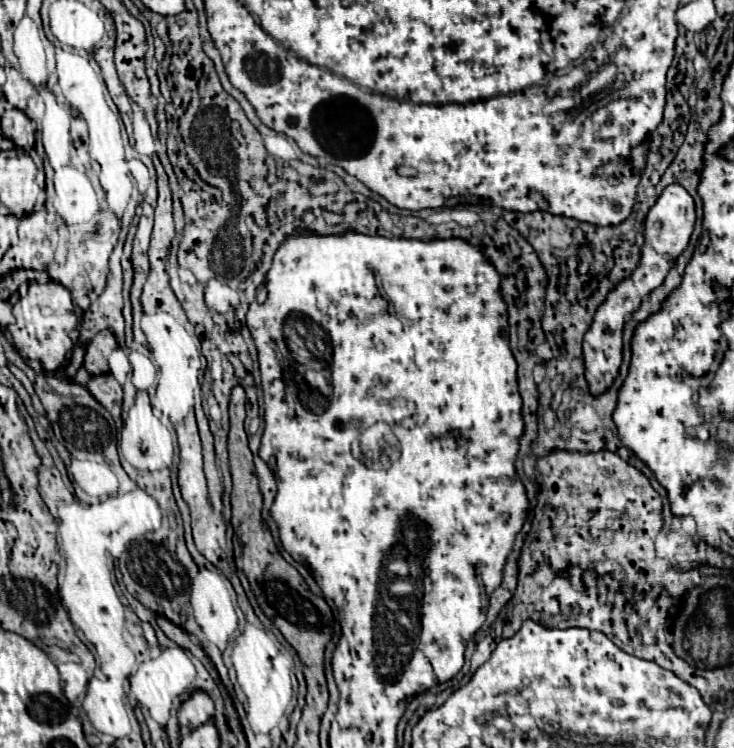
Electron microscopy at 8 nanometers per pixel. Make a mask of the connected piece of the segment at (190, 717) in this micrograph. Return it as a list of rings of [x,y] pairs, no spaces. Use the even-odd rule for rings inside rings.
[[[194,692],[178,710],[178,720],[184,730],[196,730],[204,722],[212,722],[214,704],[206,692]]]

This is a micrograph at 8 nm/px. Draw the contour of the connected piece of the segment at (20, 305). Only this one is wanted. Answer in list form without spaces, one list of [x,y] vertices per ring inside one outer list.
[[[53,280],[48,284],[32,282],[28,288],[28,296],[16,302],[14,316],[16,324],[8,326],[8,330],[12,334],[12,342],[20,352],[20,356],[28,360],[38,360],[48,374],[62,368],[66,362],[66,354],[72,350],[72,340],[68,334],[78,324],[70,292]]]

